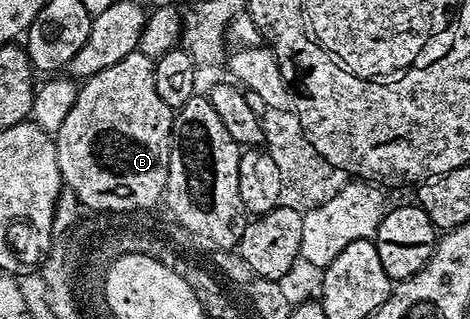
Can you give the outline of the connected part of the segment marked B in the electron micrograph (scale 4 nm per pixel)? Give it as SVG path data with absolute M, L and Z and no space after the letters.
M140 50L127 54L127 58L123 58L123 62L115 62L115 66L107 66L107 70L99 70L99 74L95 74L90 80L84 81L77 89L77 97L75 102L71 106L71 110L67 114L67 118L63 118L63 126L59 126L59 130L55 133L55 139L57 141L57 157L59 158L59 170L61 171L61 178L66 189L69 189L78 196L80 203L84 205L86 209L98 208L101 212L141 212L144 208L153 208L156 204L162 203L165 187L167 186L167 166L169 165L169 137L173 134L173 118L175 115L174 109L167 106L167 102L163 102L163 98L159 98L159 94L155 94L155 78L153 77L153 65L154 61L150 57L144 56Z

